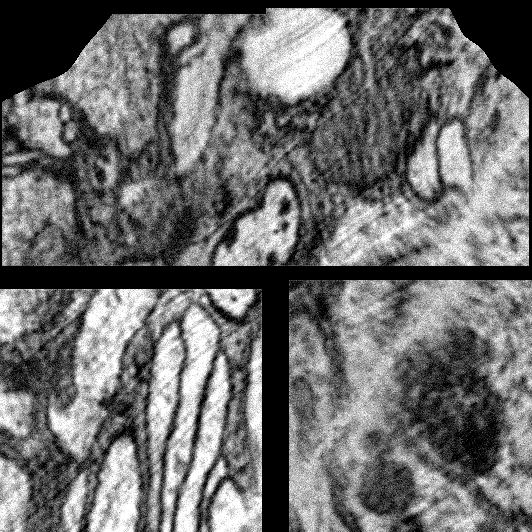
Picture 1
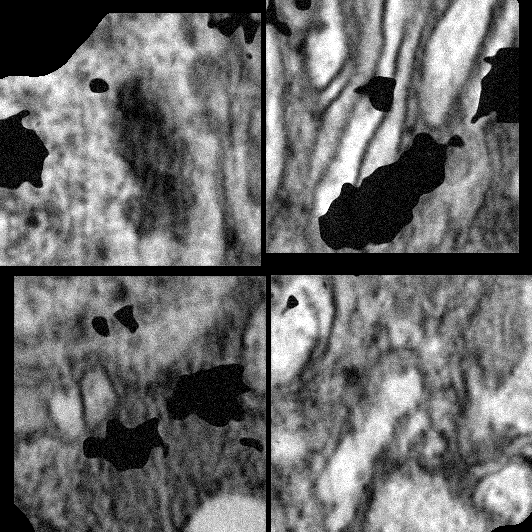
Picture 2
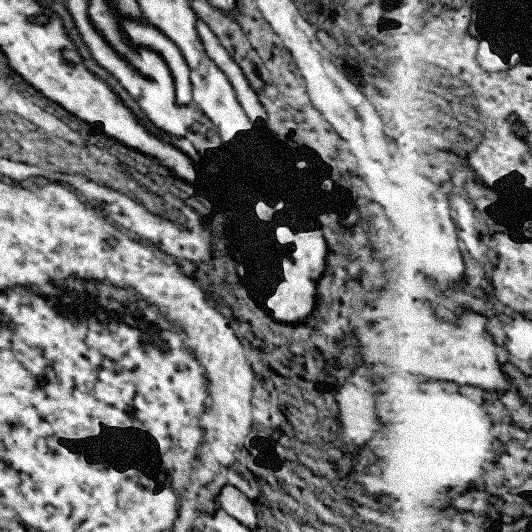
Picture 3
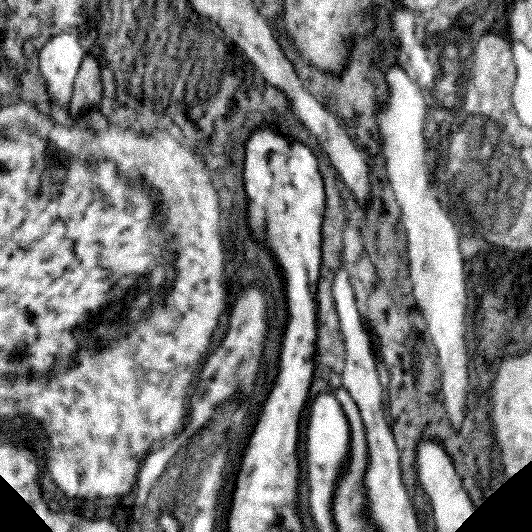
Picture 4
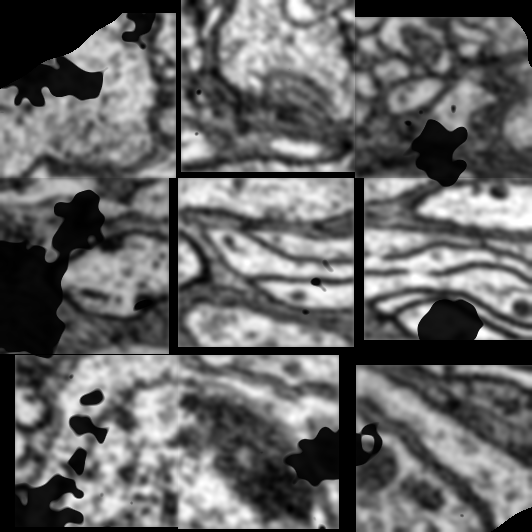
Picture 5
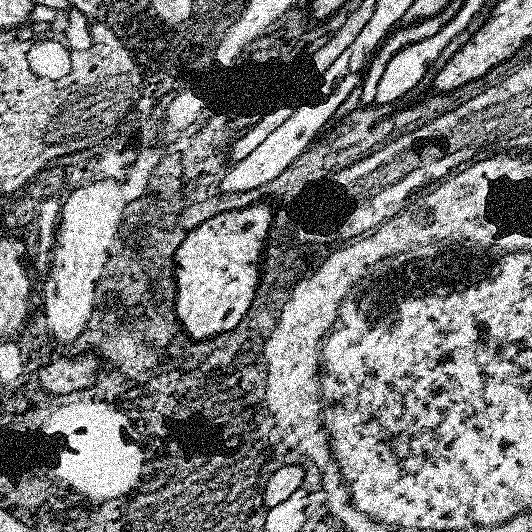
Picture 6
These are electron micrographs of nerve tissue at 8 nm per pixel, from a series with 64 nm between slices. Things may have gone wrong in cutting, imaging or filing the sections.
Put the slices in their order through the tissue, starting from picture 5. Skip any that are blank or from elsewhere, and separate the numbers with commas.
5, 1, 2, 6, 3, 4

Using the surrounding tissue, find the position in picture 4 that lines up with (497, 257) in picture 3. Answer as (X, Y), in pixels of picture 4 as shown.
(416, 19)

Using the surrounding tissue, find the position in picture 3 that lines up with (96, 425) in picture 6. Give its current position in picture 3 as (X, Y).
(424, 416)

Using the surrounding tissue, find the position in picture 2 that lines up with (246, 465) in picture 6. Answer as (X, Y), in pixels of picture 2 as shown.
(136, 408)

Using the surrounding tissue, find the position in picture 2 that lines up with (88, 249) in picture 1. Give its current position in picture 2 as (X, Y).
(457, 356)

